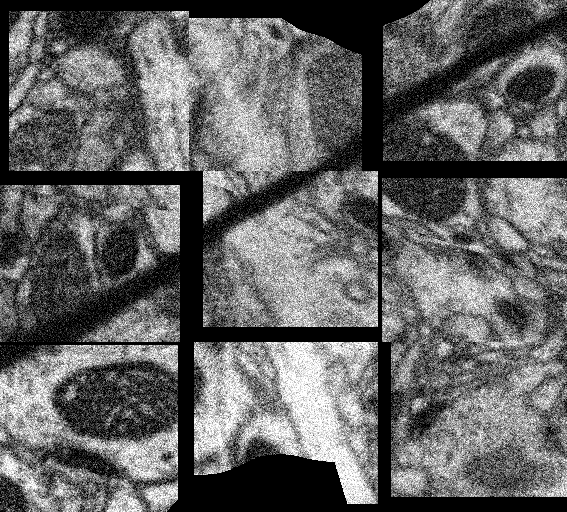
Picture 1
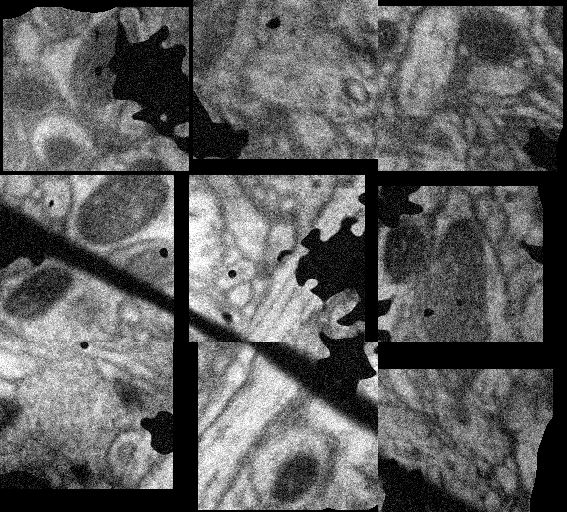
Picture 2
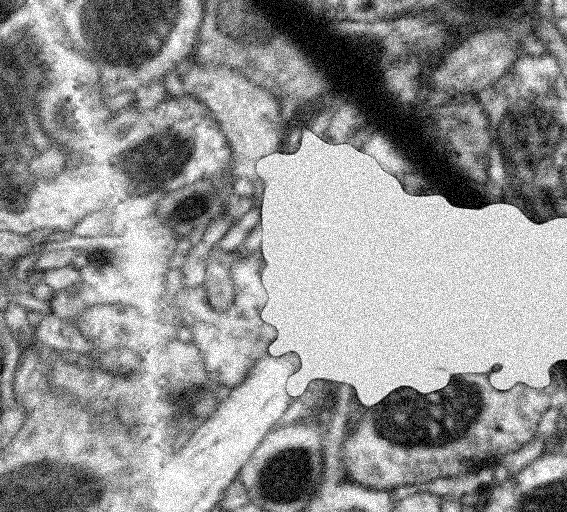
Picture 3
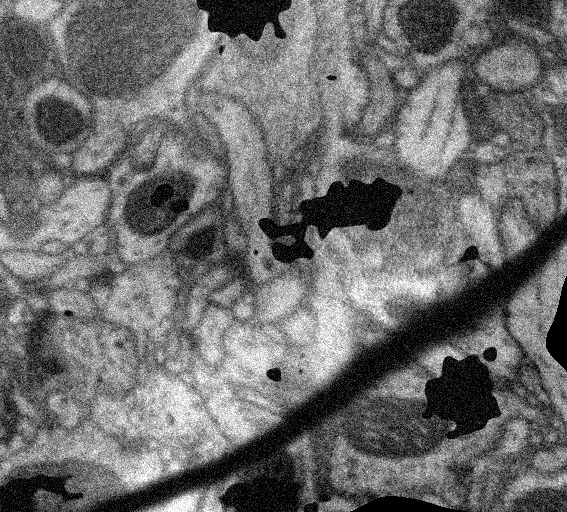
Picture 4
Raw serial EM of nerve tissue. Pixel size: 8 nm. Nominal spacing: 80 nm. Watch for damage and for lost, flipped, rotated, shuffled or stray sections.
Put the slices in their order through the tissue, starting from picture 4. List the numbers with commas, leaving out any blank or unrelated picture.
4, 3, 1, 2

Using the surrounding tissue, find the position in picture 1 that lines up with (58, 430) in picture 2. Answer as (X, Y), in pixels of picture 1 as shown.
(495, 462)

